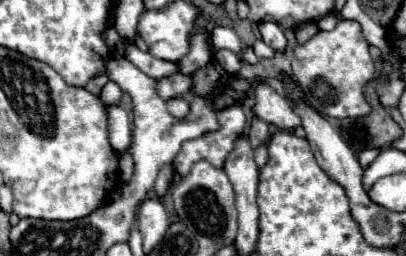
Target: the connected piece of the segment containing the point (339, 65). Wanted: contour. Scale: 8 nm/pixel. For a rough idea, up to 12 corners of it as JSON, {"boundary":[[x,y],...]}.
{"boundary":[[359,22],[293,50],[293,78],[323,116],[369,112],[375,66]]}

